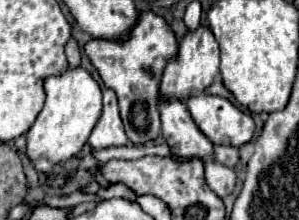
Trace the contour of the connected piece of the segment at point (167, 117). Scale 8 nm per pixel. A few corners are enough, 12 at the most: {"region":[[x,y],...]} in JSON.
{"region":[[157,97],[163,139],[175,157],[213,159],[213,143],[183,101]]}

